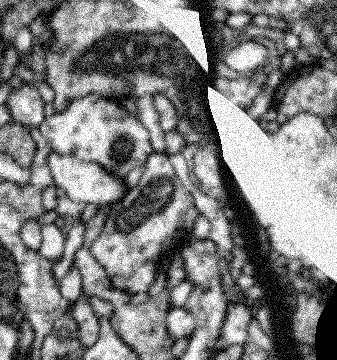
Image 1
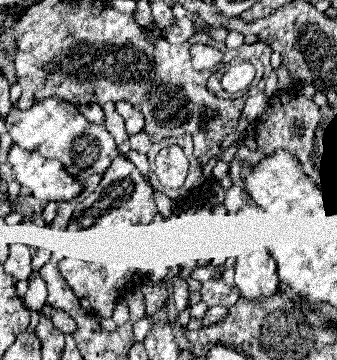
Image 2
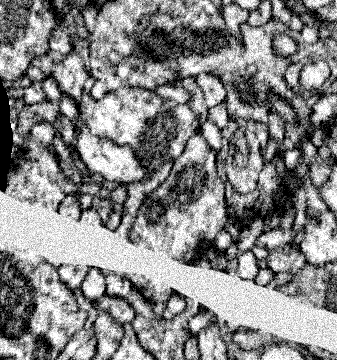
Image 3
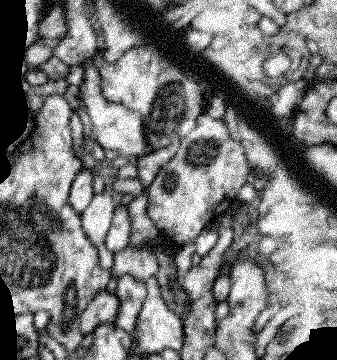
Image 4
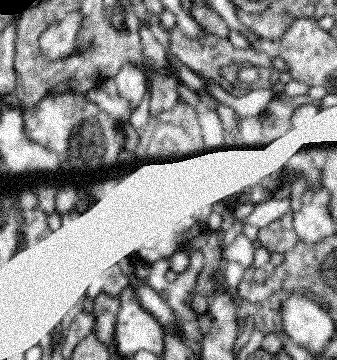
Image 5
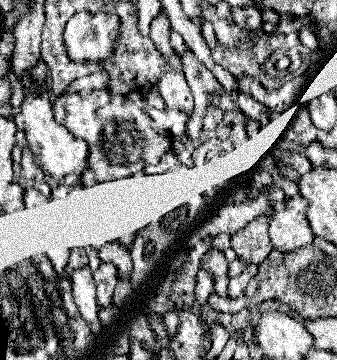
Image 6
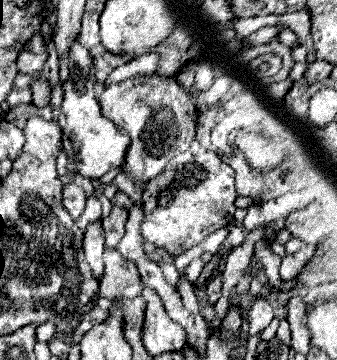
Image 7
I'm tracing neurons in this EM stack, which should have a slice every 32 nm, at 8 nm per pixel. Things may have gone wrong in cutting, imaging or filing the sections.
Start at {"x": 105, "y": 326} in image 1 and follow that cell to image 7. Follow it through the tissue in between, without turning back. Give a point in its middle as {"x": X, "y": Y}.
{"x": 161, "y": 334}

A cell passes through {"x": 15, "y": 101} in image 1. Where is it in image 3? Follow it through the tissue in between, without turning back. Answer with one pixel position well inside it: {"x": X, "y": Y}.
{"x": 71, "y": 75}

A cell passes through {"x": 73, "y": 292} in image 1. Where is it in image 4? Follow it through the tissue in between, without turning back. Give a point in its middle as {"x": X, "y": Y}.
{"x": 118, "y": 237}

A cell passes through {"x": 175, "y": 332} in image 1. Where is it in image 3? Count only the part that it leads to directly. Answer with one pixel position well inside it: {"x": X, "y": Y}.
{"x": 191, "y": 352}

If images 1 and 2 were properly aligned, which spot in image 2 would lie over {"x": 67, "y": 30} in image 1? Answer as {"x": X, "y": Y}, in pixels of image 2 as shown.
{"x": 37, "y": 32}

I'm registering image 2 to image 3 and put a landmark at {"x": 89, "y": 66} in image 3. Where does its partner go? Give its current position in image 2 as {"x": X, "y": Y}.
{"x": 15, "y": 79}

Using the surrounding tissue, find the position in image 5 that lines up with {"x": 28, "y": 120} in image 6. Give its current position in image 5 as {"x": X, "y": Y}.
{"x": 3, "y": 137}

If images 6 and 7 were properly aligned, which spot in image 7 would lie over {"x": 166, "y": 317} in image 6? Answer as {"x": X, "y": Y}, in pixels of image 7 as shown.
{"x": 215, "y": 310}

